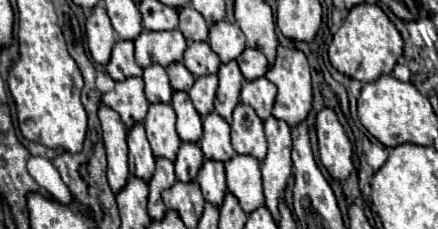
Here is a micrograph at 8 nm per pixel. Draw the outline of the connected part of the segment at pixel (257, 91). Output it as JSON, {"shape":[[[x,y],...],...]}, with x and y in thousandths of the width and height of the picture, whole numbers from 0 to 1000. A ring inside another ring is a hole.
{"shape":[[[591,341],[578,358],[559,358],[550,402],[550,445],[573,463],[587,489],[587,507],[605,524],[619,507],[628,419],[632,419],[628,367],[619,367],[610,341]]]}

